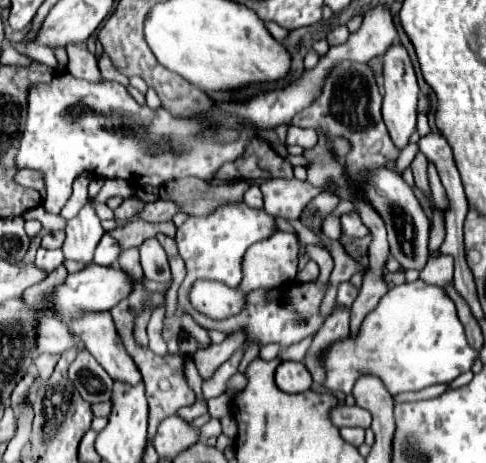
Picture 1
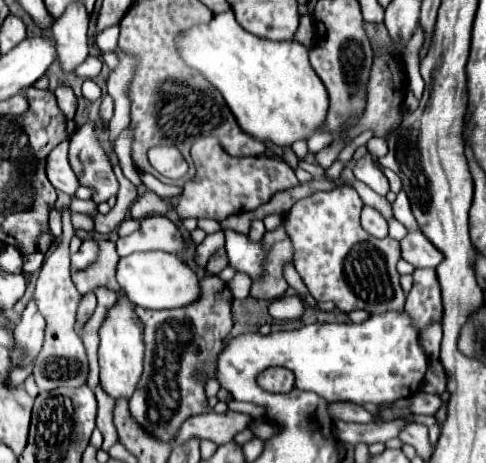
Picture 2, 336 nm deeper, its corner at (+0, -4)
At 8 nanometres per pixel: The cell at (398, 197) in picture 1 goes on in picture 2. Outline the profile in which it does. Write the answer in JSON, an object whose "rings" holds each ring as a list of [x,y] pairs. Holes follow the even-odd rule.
{"rings":[[[409,232],[401,240],[401,256],[415,268],[437,268],[443,262],[443,254],[421,232]]]}

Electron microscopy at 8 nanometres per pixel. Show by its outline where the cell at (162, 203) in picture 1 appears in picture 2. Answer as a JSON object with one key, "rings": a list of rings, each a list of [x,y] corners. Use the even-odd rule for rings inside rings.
{"rings":[[[199,138],[191,146],[191,158],[197,168],[193,180],[189,180],[183,188],[183,194],[177,204],[177,212],[181,218],[213,218],[225,220],[231,214],[249,212],[269,202],[273,194],[281,190],[289,190],[299,184],[295,172],[281,160],[271,160],[267,156],[253,158],[233,158],[219,148],[219,140]]]}

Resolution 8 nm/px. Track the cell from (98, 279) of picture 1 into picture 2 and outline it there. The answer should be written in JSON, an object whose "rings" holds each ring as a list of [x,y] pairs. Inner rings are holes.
{"rings":[[[159,250],[139,252],[121,258],[117,266],[117,282],[133,304],[151,310],[183,308],[187,304],[193,304],[201,296],[197,274],[179,256]]]}

